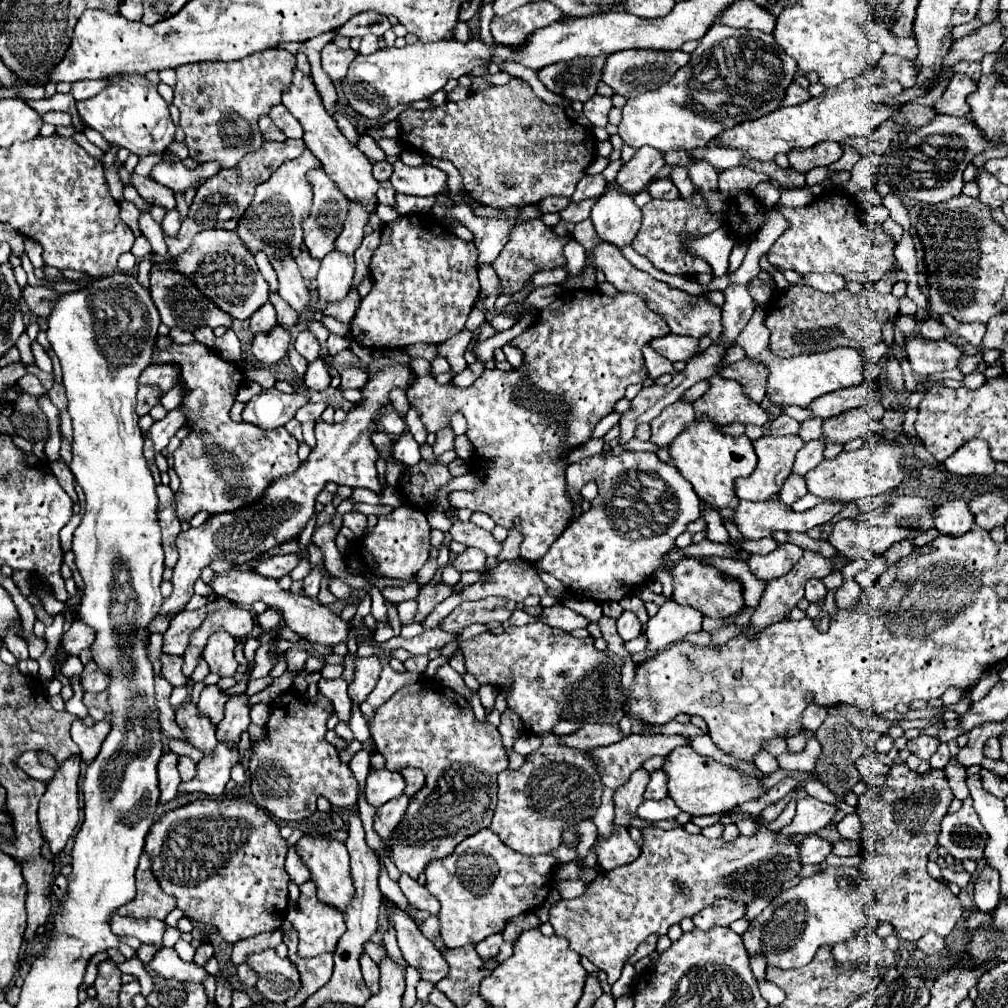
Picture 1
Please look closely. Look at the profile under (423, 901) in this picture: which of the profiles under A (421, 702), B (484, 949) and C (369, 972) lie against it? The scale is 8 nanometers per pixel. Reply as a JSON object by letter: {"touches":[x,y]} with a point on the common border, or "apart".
{"A":{"touches":[409,876]},"B":"apart","C":"apart"}

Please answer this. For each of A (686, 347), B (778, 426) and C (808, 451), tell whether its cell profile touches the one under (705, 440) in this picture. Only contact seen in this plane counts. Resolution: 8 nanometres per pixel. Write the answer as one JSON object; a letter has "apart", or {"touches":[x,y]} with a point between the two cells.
{"A":"apart","B":"apart","C":"apart"}

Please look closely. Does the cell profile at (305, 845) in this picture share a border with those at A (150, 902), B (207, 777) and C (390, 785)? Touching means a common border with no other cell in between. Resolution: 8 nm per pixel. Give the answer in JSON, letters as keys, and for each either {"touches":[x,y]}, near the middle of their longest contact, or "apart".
{"A":"apart","B":"apart","C":"apart"}

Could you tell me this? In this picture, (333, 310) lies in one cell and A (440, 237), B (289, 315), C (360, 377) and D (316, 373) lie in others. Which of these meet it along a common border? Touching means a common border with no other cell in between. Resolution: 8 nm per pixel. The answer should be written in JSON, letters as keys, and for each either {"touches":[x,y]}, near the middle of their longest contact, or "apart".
{"A":{"touches":[355,311]},"B":"apart","C":"apart","D":"apart"}

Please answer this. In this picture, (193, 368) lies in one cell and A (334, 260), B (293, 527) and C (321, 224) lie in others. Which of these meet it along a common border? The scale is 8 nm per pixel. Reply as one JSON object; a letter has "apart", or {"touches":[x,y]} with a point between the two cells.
{"A":"apart","B":{"touches":[261,498]},"C":"apart"}

